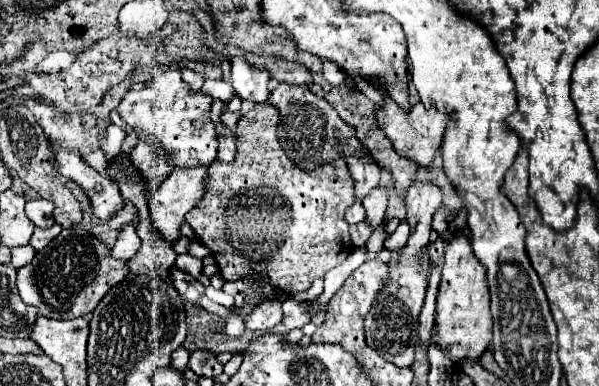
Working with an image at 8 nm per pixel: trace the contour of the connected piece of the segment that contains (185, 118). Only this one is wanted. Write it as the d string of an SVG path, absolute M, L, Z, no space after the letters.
M156 72L150 86L140 92L130 90L118 106L120 118L140 132L144 140L166 152L176 168L210 166L216 160L218 140L214 136L214 122L210 120L212 98L202 92L192 94L176 76L178 72Z

